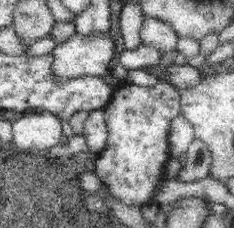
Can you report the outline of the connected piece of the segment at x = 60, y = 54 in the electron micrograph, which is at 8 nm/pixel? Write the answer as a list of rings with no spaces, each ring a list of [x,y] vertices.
[[[74,33],[67,41],[57,44],[52,55],[53,84],[63,85],[84,80],[102,78],[108,64],[118,54],[112,34],[78,37]]]

